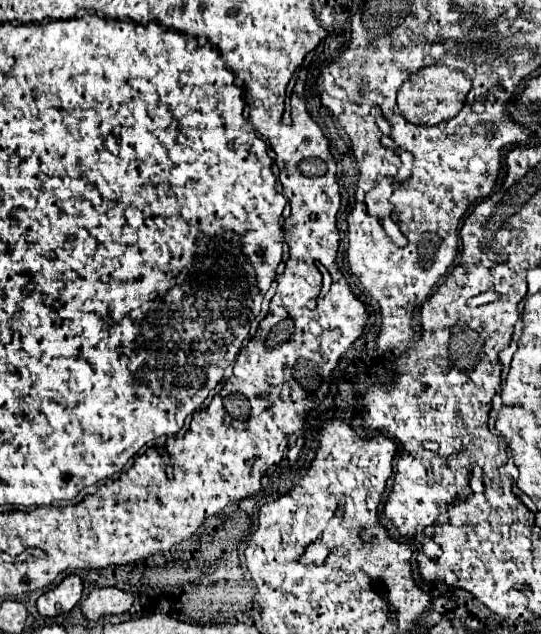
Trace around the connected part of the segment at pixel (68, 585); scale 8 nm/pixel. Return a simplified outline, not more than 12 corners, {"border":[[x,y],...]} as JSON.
{"border":[[67,575],[37,599],[43,617],[71,611],[81,599],[81,577]]}

